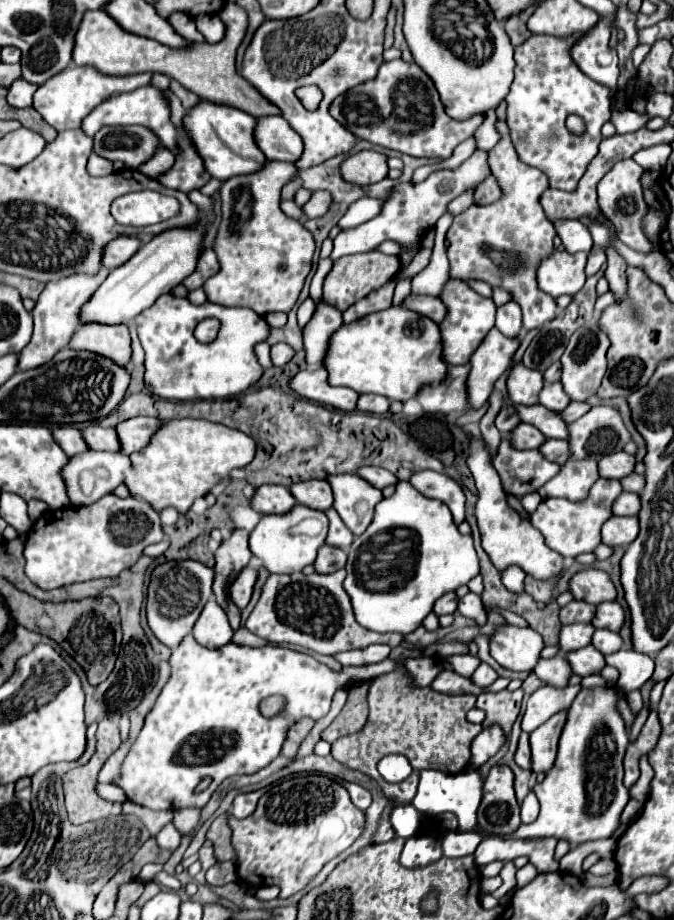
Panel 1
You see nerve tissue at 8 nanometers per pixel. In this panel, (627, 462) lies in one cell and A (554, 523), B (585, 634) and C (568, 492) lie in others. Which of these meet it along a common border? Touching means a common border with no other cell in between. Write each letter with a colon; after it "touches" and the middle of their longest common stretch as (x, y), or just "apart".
A: touches (610, 478)
B: apart
C: touches (598, 468)

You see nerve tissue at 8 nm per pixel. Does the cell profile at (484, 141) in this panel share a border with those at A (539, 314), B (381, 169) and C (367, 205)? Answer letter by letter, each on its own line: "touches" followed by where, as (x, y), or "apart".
A: touches (498, 133)
B: apart
C: apart

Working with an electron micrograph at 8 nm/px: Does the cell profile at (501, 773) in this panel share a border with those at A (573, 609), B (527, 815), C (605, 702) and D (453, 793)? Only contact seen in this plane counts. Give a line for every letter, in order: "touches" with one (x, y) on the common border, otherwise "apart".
A: apart
B: touches (519, 813)
C: touches (514, 832)
D: touches (479, 805)

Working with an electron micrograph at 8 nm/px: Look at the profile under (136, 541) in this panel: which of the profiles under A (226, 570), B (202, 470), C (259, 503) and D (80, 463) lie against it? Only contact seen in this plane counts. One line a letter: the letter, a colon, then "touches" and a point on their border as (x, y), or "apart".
A: apart
B: touches (147, 501)
C: apart
D: touches (92, 503)

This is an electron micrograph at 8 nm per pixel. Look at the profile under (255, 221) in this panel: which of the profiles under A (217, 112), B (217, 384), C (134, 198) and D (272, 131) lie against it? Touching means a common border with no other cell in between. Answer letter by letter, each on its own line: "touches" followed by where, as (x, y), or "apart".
A: touches (246, 174)
B: touches (237, 306)
C: apart
D: touches (281, 161)

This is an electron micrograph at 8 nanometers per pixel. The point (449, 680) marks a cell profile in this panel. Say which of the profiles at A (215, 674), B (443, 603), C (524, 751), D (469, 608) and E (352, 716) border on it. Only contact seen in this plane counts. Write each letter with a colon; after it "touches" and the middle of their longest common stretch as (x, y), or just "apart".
A: touches (437, 677)
B: apart
C: apart
D: apart
E: apart

